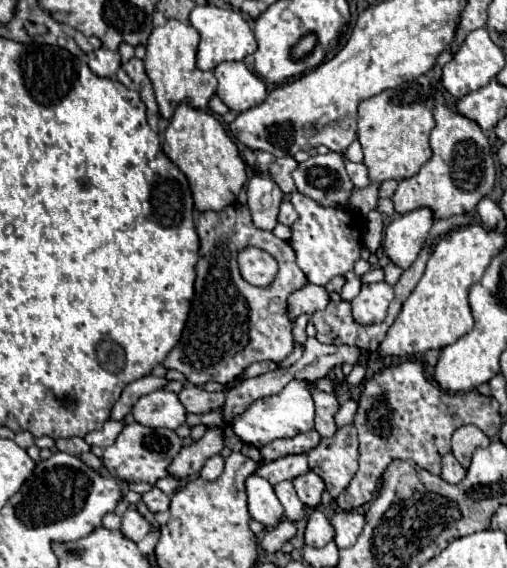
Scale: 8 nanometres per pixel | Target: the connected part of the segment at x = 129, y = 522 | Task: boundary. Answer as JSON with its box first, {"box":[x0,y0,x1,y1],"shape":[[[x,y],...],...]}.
{"box":[120,509,152,543],"shape":[[[128,509],[124,515],[122,515],[122,527],[120,531],[132,539],[134,543],[138,543],[146,533],[152,531],[152,525],[136,511],[136,509]]]}

